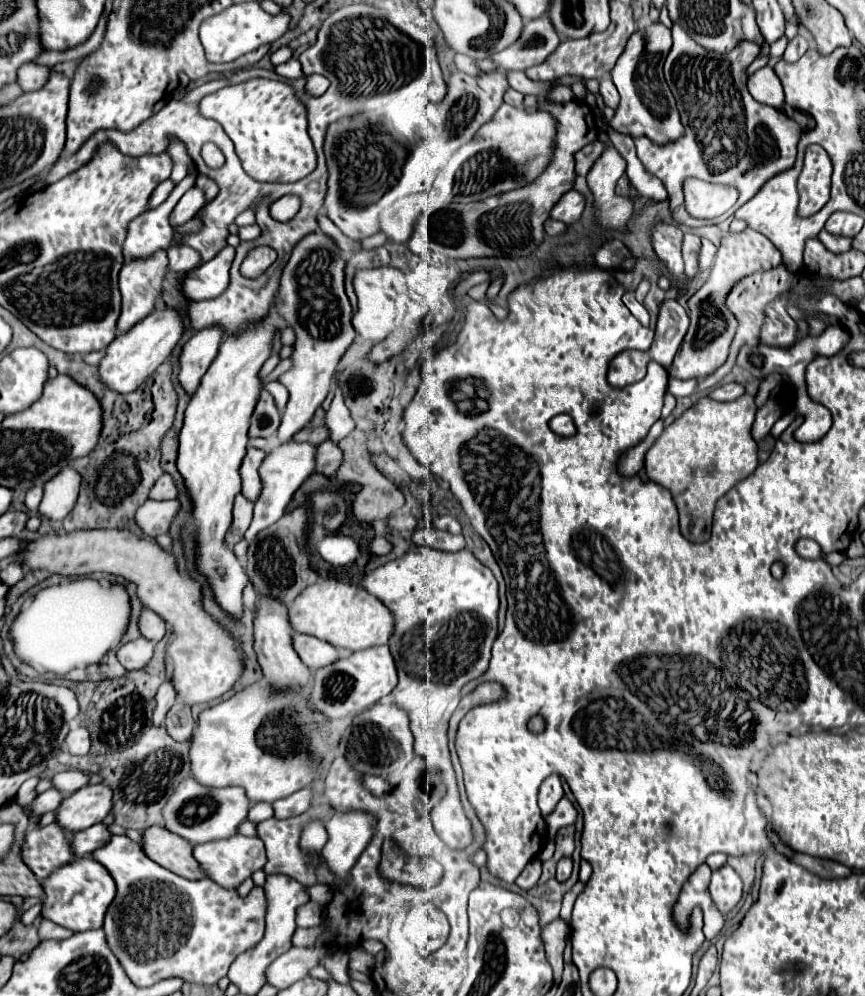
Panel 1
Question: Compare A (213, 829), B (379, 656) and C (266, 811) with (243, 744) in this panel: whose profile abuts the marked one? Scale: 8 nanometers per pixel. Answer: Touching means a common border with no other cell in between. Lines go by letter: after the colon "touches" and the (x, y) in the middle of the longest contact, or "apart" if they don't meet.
A: touches (222, 787)
B: touches (310, 708)
C: touches (262, 801)

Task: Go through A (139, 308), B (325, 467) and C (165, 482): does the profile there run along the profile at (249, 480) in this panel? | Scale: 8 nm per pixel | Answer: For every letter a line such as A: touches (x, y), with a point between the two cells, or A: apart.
A: apart
B: apart
C: apart

